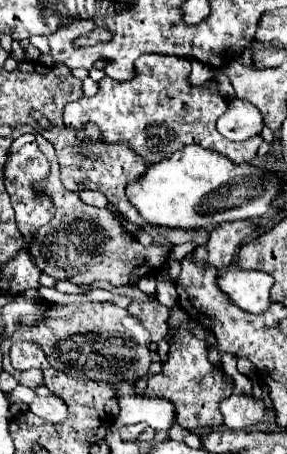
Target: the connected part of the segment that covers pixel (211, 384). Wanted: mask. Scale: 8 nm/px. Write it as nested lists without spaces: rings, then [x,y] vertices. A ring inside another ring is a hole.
[[[189,321],[179,327],[179,335],[171,341],[169,357],[163,363],[163,371],[159,375],[149,375],[147,397],[165,397],[175,403],[175,421],[185,429],[201,429],[201,427],[219,427],[223,425],[223,417],[219,413],[217,403],[231,395],[231,385],[221,379],[221,371],[215,369],[207,359],[205,343],[195,339],[189,333]]]

